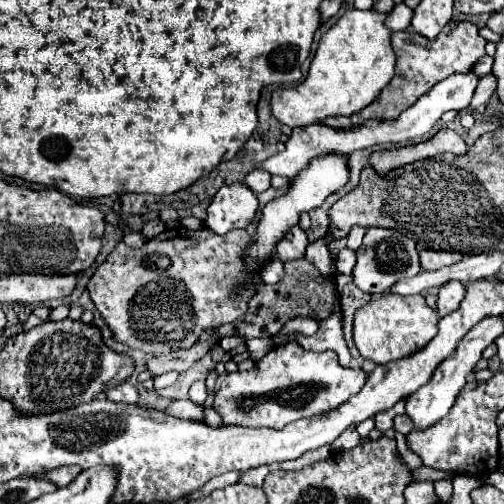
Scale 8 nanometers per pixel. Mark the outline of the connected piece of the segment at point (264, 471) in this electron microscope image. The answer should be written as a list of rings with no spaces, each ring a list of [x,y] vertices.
[[[257,466],[257,468],[247,470],[247,472],[241,476],[239,482],[249,484],[249,486],[263,486],[263,480],[265,480],[267,474],[269,474],[269,468],[267,468],[267,466]]]

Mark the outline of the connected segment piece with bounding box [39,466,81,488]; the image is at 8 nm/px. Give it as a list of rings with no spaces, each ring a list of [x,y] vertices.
[[[63,466],[63,468],[55,468],[55,470],[51,470],[51,472],[45,472],[43,476],[39,476],[39,478],[45,478],[45,480],[51,480],[55,486],[67,486],[67,484],[71,484],[73,482],[73,478],[77,476],[81,472],[81,468],[79,466]]]

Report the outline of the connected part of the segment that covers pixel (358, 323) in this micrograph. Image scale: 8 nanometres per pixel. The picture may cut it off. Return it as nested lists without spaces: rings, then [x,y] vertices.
[[[383,294],[369,300],[355,314],[353,324],[353,340],[359,354],[375,364],[387,364],[393,360],[401,360],[411,356],[413,352],[427,346],[437,334],[439,314],[431,310],[421,294],[417,296],[399,296],[399,294]]]

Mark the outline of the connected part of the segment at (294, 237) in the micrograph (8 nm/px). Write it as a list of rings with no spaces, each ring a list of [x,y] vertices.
[[[295,226],[291,228],[291,232],[287,232],[287,236],[283,240],[279,240],[279,248],[277,248],[277,256],[281,262],[287,260],[297,260],[301,256],[305,256],[305,248],[307,248],[307,234]]]

